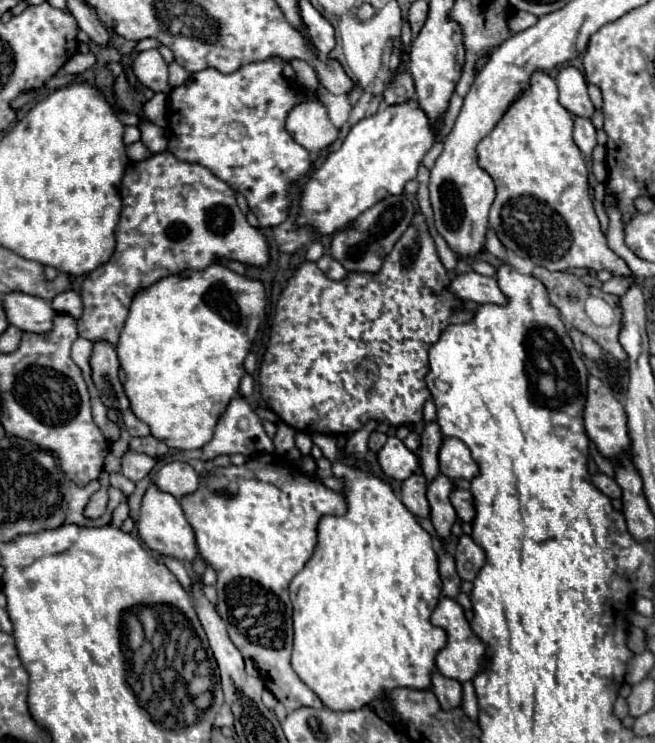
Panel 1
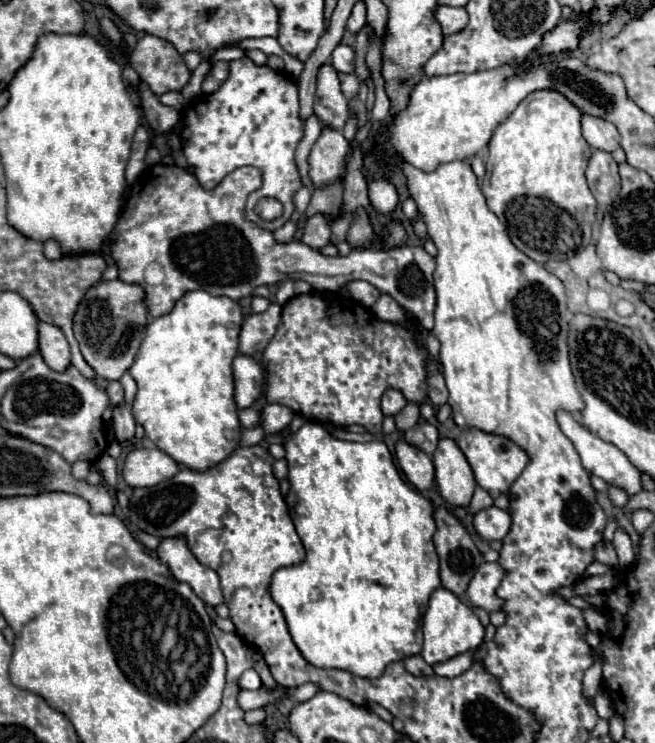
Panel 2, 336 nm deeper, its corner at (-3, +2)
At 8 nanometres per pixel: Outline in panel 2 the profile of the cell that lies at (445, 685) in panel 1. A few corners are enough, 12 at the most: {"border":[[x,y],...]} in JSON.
{"border":[[420,654],[406,658],[406,670],[414,676],[434,676],[434,668]]}

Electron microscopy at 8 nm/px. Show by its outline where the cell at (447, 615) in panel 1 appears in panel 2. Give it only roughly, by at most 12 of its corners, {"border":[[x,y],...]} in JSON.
{"border":[[450,590],[430,596],[422,658],[434,666],[476,650],[478,616]]}

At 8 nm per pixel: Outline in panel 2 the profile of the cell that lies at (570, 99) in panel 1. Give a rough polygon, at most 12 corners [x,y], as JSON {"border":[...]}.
{"border":[[582,114],[582,136],[590,148],[612,152],[620,146],[616,126]]}

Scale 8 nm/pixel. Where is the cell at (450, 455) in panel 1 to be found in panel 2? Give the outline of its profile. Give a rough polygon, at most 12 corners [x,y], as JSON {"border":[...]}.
{"border":[[476,428],[458,448],[478,486],[506,494],[528,456],[510,440]]}

